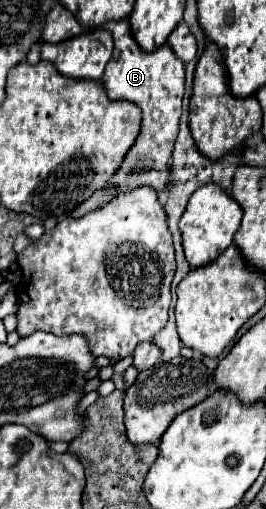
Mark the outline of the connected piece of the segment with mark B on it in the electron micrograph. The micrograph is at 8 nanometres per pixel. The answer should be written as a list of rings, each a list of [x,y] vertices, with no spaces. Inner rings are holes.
[[[126,18],[118,22],[106,22],[102,28],[110,30],[114,36],[114,56],[104,72],[104,88],[110,100],[130,100],[142,110],[142,130],[136,138],[134,146],[126,154],[122,166],[116,176],[108,182],[108,186],[120,186],[122,192],[150,186],[156,192],[162,192],[168,182],[168,170],[172,162],[172,146],[178,134],[178,118],[184,96],[184,62],[170,52],[168,44],[162,44],[154,52],[144,52],[132,36],[130,24]]]

